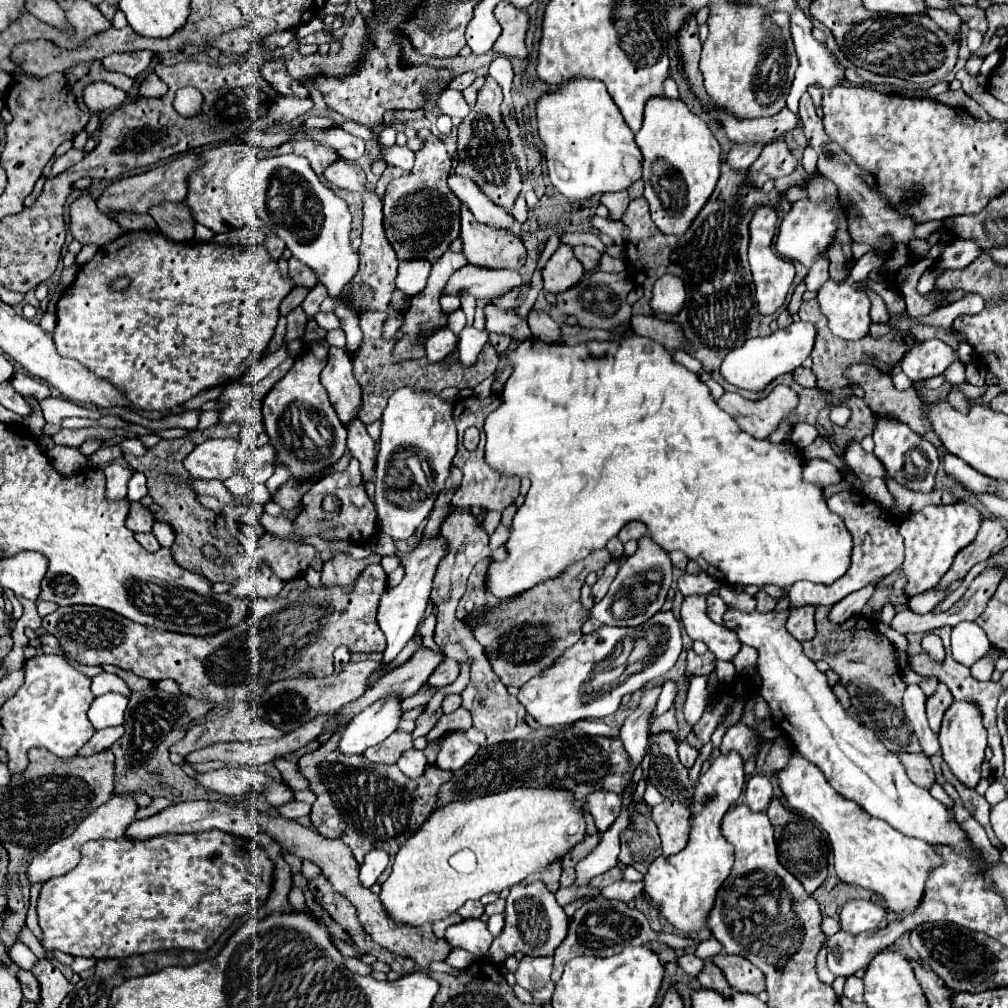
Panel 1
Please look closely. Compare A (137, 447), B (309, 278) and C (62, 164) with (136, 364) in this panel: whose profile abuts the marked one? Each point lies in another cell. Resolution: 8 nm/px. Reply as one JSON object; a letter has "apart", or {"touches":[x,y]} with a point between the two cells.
{"A":"apart","B":{"touches":[291,281]},"C":"apart"}

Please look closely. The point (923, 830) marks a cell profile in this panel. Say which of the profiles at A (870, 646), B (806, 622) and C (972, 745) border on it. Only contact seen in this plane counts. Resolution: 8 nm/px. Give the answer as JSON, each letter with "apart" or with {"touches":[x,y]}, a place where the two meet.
{"A":{"touches":[875,735]},"B":{"touches":[788,631]},"C":"apart"}

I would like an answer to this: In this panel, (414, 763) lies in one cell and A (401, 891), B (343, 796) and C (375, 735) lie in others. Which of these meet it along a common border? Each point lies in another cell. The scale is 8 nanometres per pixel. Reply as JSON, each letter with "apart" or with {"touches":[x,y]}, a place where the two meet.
{"A":"apart","B":{"touches":[411,776]},"C":"apart"}

